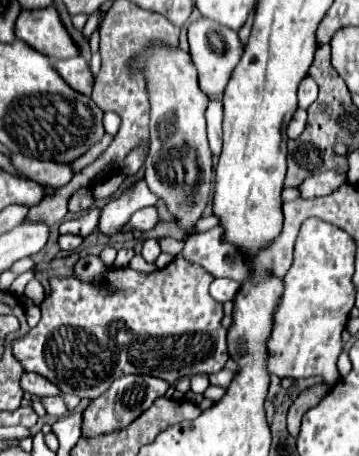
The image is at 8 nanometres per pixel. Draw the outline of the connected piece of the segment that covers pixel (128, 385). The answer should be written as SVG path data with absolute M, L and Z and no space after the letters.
M124 375L120 379L116 379L110 389L100 395L98 399L94 399L84 411L82 411L82 437L84 439L92 439L104 433L112 433L118 429L128 427L136 417L140 417L158 397L162 397L168 391L168 383L156 377L148 377L148 375Z

